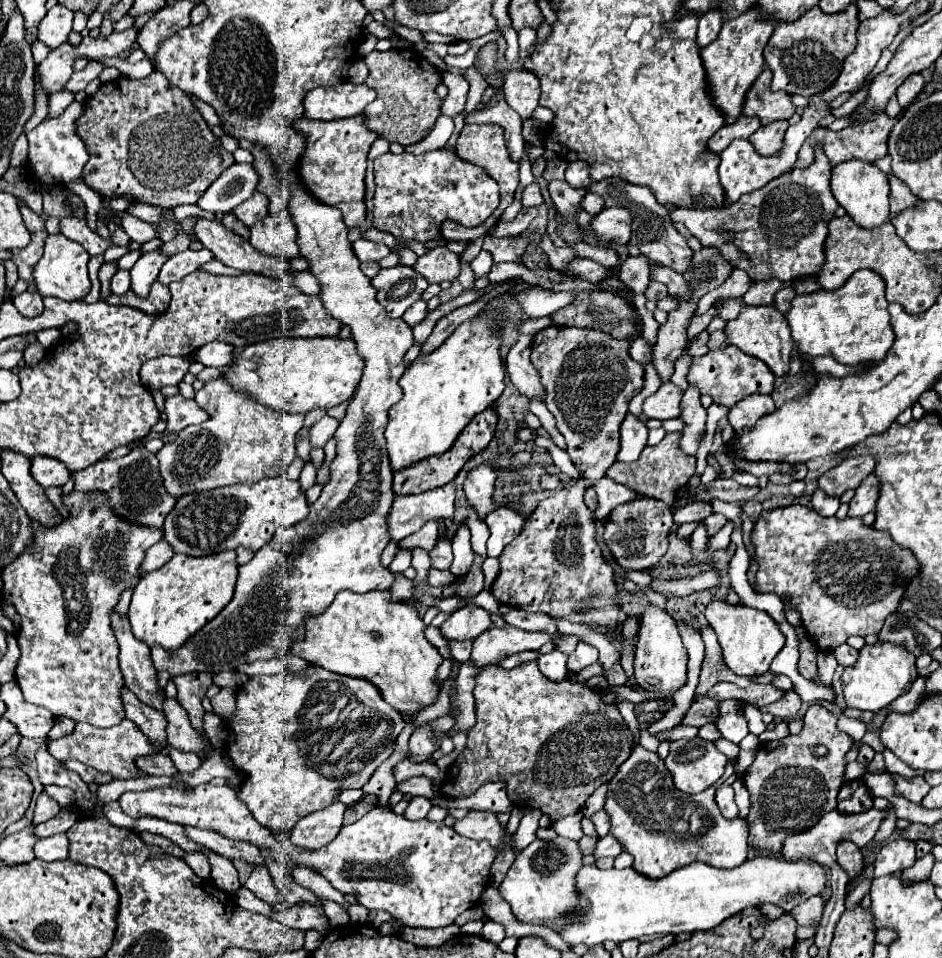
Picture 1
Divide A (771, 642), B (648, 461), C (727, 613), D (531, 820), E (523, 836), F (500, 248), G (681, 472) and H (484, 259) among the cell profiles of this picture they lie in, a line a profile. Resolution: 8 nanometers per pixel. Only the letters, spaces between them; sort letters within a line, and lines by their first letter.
A C
B G
D E
F
H

